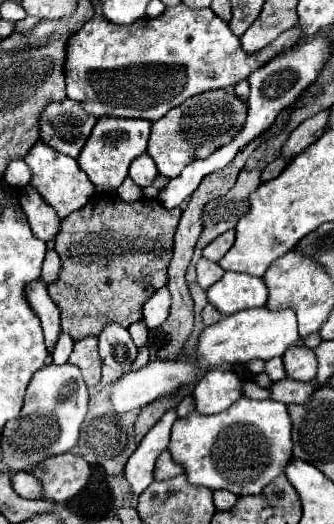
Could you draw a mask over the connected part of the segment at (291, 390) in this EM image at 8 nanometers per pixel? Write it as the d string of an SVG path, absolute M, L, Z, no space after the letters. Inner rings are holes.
M282 379L272 383L270 387L270 399L280 401L280 403L304 403L304 399L308 399L316 389L316 383L300 383L294 379Z

